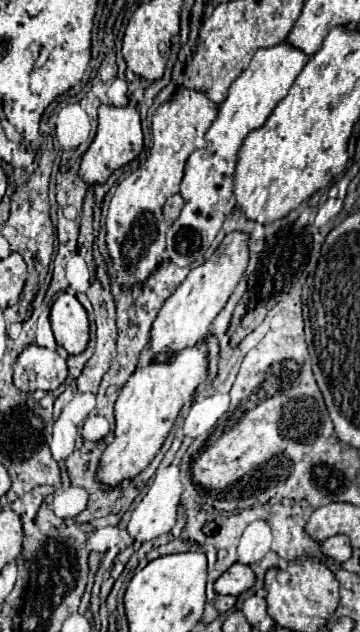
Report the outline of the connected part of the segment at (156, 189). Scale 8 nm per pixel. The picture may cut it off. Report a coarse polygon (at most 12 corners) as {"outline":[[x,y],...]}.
{"outline":[[180,89],[152,117],[144,167],[118,185],[106,243],[118,283],[162,261],[162,205],[218,105]]}

